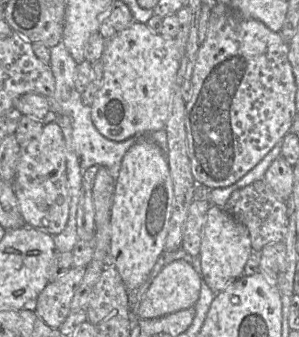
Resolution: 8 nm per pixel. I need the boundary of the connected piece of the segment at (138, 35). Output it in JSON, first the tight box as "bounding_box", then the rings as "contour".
{"bounding_box":[90,21,187,142],"contour":[[[133,21],[106,41],[102,86],[90,105],[91,119],[102,136],[120,142],[165,130],[187,32],[181,27],[176,37],[164,38],[146,24]]]}

